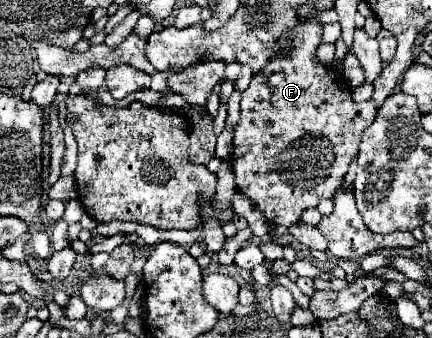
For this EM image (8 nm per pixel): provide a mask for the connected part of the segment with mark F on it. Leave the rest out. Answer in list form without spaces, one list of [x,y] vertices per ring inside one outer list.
[[[302,19],[300,25],[282,35],[284,49],[268,61],[268,65],[252,77],[250,87],[240,99],[240,123],[234,131],[232,167],[236,175],[236,187],[242,195],[262,211],[262,215],[274,225],[294,225],[302,213],[310,207],[318,207],[322,199],[332,199],[342,187],[344,175],[350,163],[358,155],[362,131],[374,121],[378,109],[374,101],[354,103],[350,87],[342,75],[332,67],[318,63],[316,47],[322,41],[322,25],[318,21]]]

